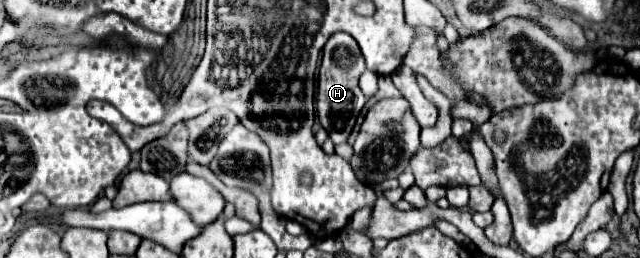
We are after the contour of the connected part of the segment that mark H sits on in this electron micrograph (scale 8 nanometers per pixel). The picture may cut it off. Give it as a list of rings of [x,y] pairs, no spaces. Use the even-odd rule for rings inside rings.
[[[335,33],[323,47],[323,59],[319,67],[319,81],[317,81],[317,95],[315,95],[315,111],[329,133],[331,141],[343,143],[347,141],[349,133],[353,131],[355,119],[361,113],[367,97],[359,89],[359,77],[365,71],[365,61],[357,41],[349,33]]]

